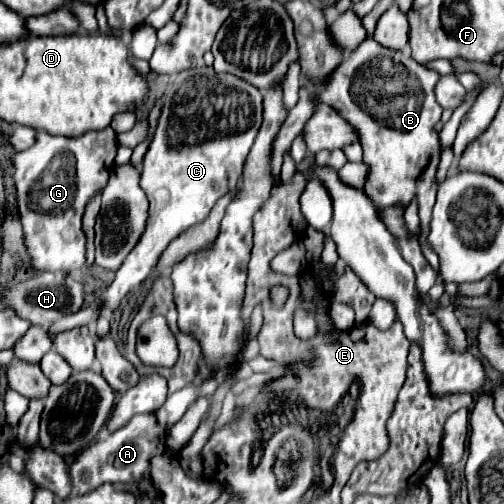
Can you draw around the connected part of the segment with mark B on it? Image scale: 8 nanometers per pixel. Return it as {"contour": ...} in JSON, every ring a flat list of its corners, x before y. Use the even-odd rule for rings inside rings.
{"contour":[[366,39,354,53,350,51,344,55,342,65,338,67,338,71,334,71,334,75,324,87,316,89,310,85,302,85,298,103,288,111,286,121,282,123,272,143,270,175,274,185,280,183,280,167,284,153,300,135,302,125,312,113,310,91,314,91,322,103,334,107,340,117,346,119,356,131,364,149,364,163,368,165,364,193,370,197,376,211,384,211,395,205,407,208,412,199,418,199,420,221,428,231,432,207,436,203,436,171,442,151,440,137,434,129,442,115,442,107,434,99,434,85,438,79,438,73,428,71,408,53,392,51,380,47,374,39]]}

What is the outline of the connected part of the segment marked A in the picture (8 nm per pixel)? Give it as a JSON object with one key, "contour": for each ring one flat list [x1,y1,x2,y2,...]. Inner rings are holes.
{"contour":[[136,415,134,419,130,419,128,425,124,425,122,429,114,431,112,435,108,435,104,441,96,441,90,447,86,447,76,461,70,465,70,479,72,479,72,487,78,489,78,495,86,495,90,491,94,491,96,487,104,485,104,483,136,483,138,479,144,477,144,473,148,471,150,459,158,453,164,451,164,429,156,423,156,415]]}

